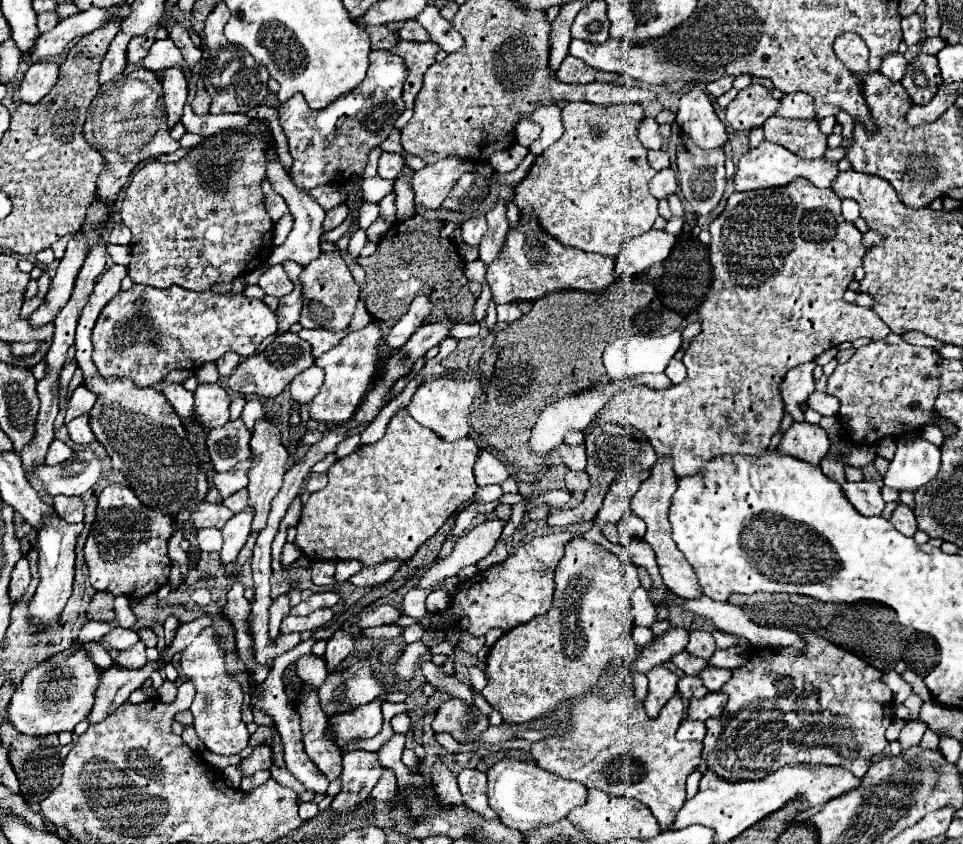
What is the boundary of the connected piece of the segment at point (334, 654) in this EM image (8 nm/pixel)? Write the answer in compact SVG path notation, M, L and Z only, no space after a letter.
M338 630L330 640L328 640L328 646L326 646L326 664L328 664L328 670L334 670L350 652L352 652L352 646L354 646L354 638L342 630Z

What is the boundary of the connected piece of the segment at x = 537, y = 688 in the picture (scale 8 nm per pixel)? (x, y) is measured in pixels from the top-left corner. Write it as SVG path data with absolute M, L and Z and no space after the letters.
M574 538L566 546L566 554L556 568L556 590L550 612L538 616L532 620L532 624L516 626L514 630L506 632L490 650L488 662L484 666L488 684L482 690L486 702L502 714L506 724L524 724L526 720L540 716L556 704L590 692L596 686L604 666L616 664L620 668L628 666L630 662L633 664L638 654L636 656L636 644L632 642L632 594L638 586L640 582L634 566L620 564L612 552L598 544L592 544L584 538Z

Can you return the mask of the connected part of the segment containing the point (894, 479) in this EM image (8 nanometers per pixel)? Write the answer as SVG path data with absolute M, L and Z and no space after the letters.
M922 436L898 438L898 450L890 462L884 486L916 492L928 484L940 470L940 448Z

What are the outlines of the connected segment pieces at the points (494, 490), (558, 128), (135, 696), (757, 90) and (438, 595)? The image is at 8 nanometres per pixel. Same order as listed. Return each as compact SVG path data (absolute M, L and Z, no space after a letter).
M484 486L476 490L476 500L478 502L500 502L500 498L504 496L500 486Z
M550 104L550 106L540 106L534 110L534 114L528 116L530 120L538 120L546 136L540 136L540 140L534 144L534 154L538 156L544 148L554 144L562 136L562 122L560 122L560 106Z
M143 687L138 688L138 690L135 690L134 692L132 692L132 694L128 699L128 702L132 704L142 703L144 701L149 700L150 695L151 695L151 699L155 698L155 696L157 696L157 691L152 688L151 688L151 692Z
M752 84L738 92L738 96L726 108L728 124L738 132L748 132L754 128L762 128L768 116L774 116L780 108L780 102L770 96L770 92L760 86Z
M432 590L428 594L428 600L426 600L426 608L430 612L438 612L438 610L444 610L444 604L448 604L448 592L446 590Z

